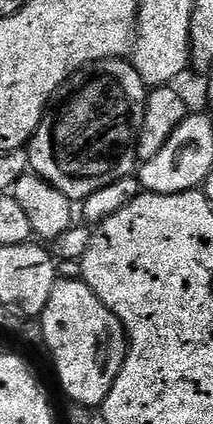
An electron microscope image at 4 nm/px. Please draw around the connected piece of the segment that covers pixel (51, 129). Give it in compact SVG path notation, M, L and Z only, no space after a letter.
M126 59L96 61L83 69L77 69L50 96L46 112L42 114L34 136L28 142L30 169L52 183L56 191L74 203L81 203L88 195L92 195L92 191L100 191L100 187L116 183L116 179L131 176L138 161L138 132L142 129L147 92L148 86L140 79L133 64Z

